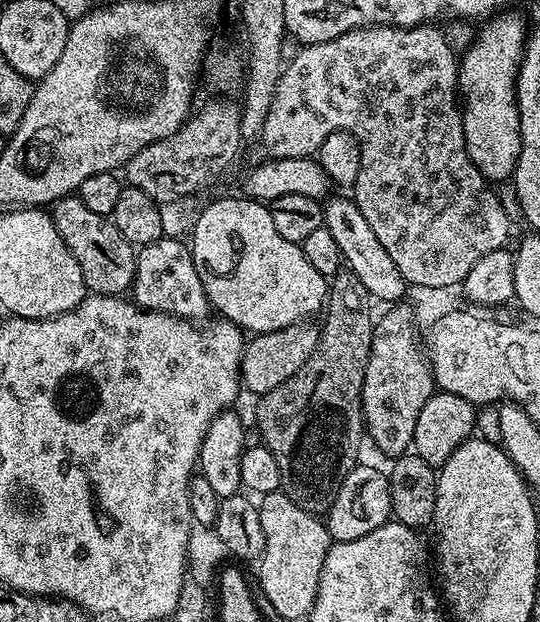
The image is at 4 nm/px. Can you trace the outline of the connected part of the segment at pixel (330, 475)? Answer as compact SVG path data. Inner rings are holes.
M341 270L332 277L328 284L328 295L324 305L324 317L326 316L326 321L321 321L316 350L312 350L308 362L304 362L304 366L300 366L300 370L296 370L296 374L292 374L292 378L288 378L288 382L276 386L276 390L266 392L263 396L257 397L256 403L258 405L254 408L254 420L258 423L259 434L262 435L259 436L261 443L265 444L268 450L272 450L272 454L276 458L276 466L280 466L280 478L282 479L281 491L285 492L288 498L292 498L292 502L296 502L296 506L300 506L304 510L315 514L325 513L329 509L330 502L334 499L334 493L342 485L343 478L354 469L360 460L360 457L358 457L358 447L361 446L362 440L364 441L362 383L364 382L364 370L368 366L372 338L376 331L372 320L370 324L370 312L366 309L366 302L368 303L366 295L364 286L361 285L359 278L352 271Z

